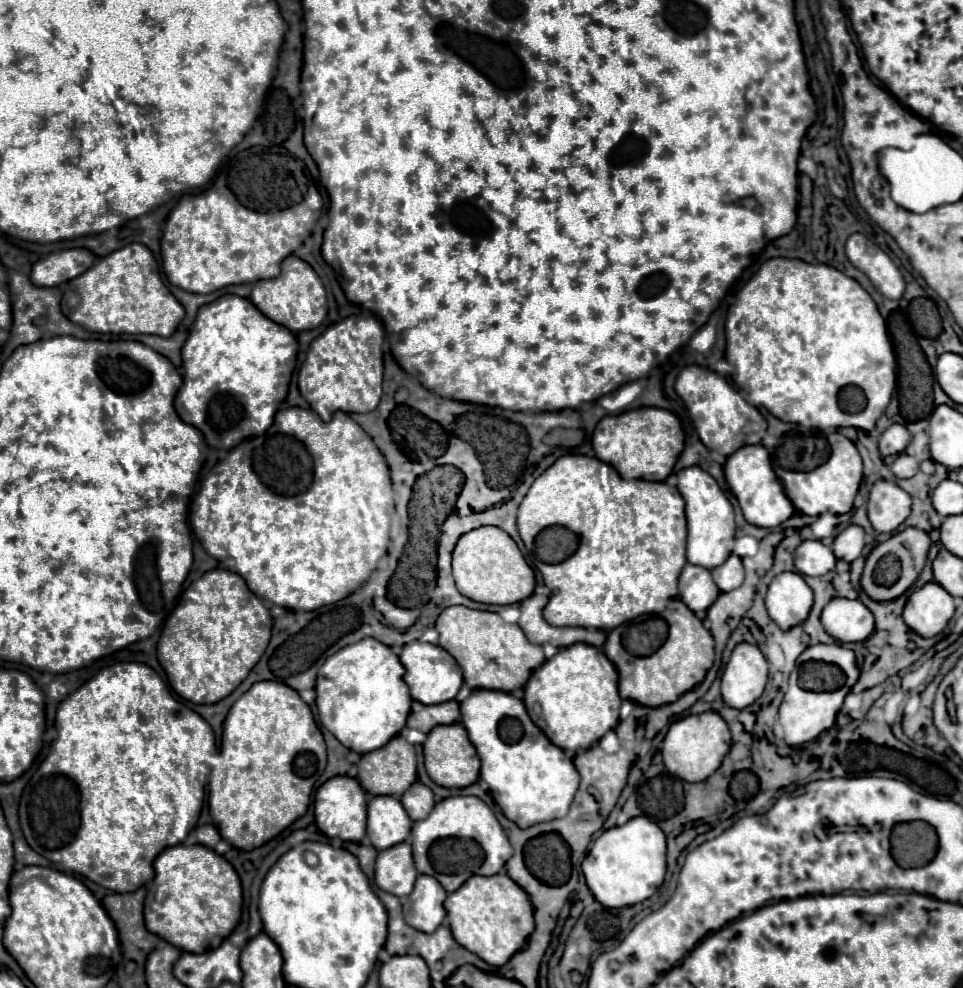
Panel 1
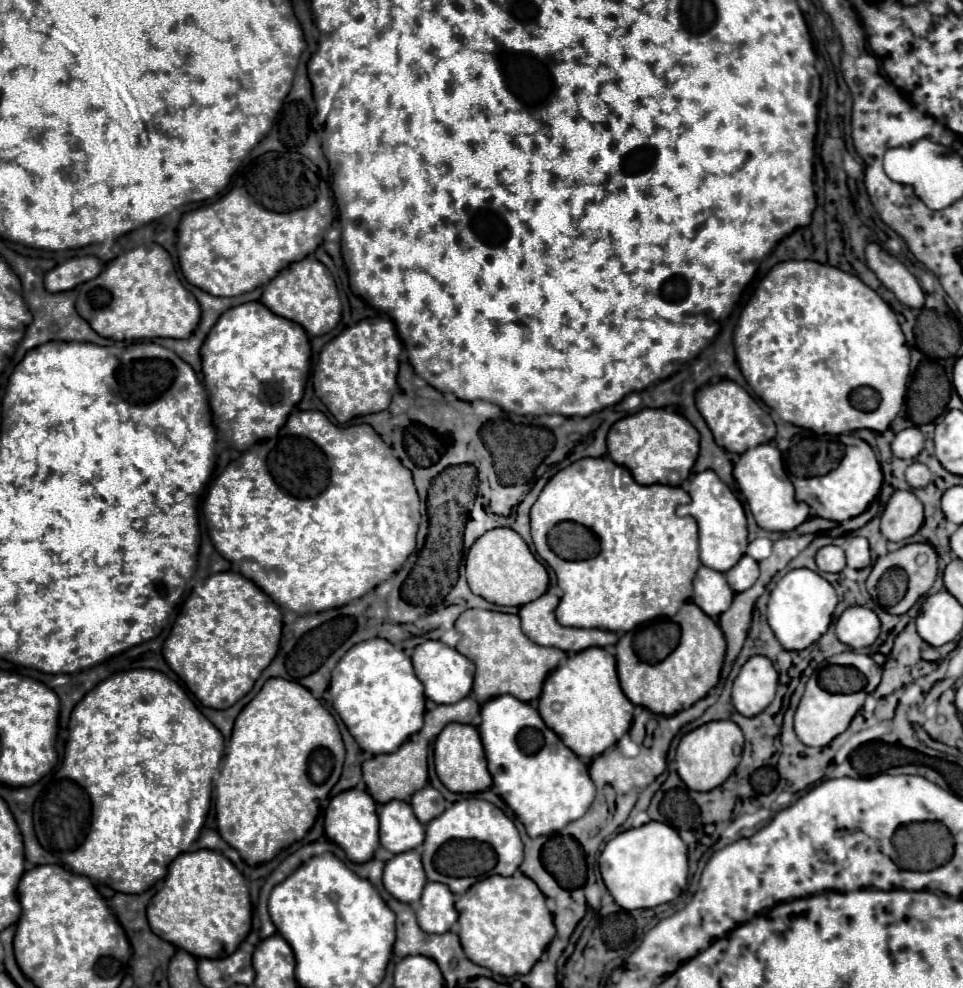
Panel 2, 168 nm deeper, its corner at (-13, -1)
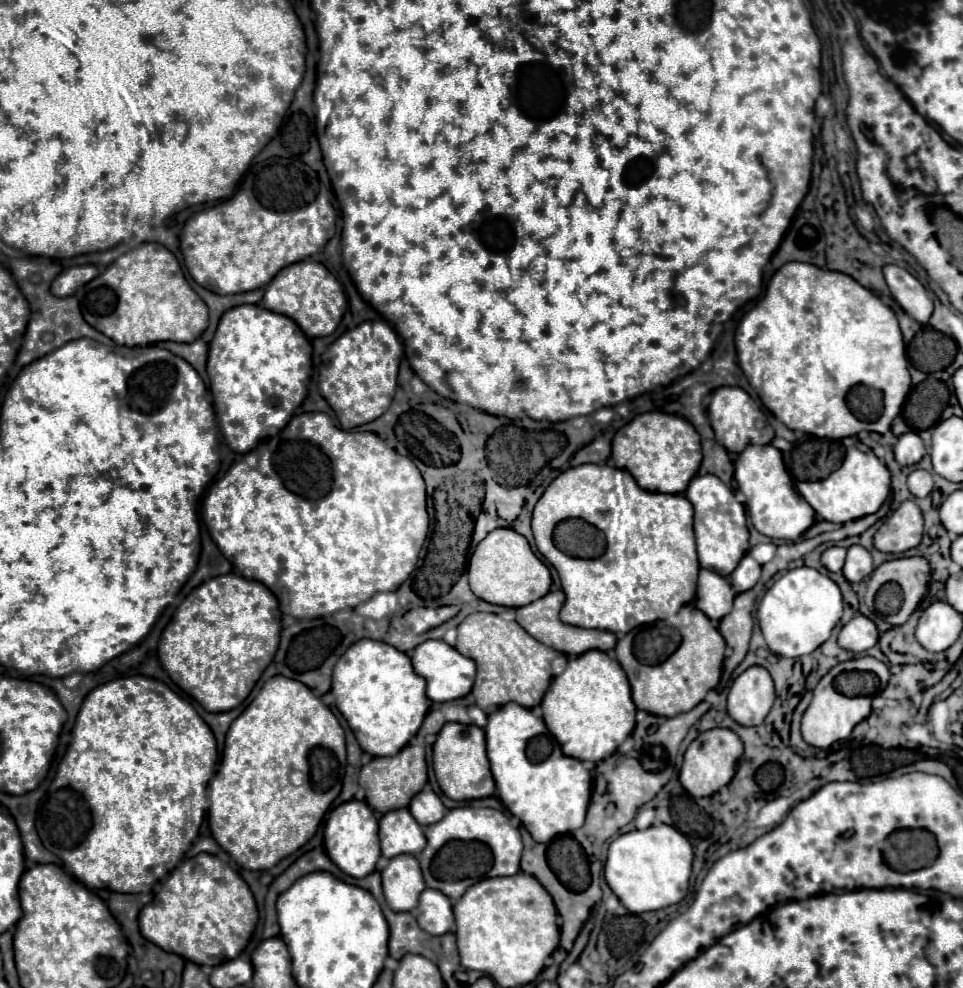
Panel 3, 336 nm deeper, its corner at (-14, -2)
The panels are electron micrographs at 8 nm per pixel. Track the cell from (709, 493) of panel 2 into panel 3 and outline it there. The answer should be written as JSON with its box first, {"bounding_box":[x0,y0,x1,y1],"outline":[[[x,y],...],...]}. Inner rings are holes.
{"bounding_box":[685,475,749,577],"outline":[[[697,475],[691,479],[685,497],[695,507],[695,537],[697,555],[703,569],[711,569],[723,577],[731,575],[741,557],[749,551],[749,531],[745,507],[735,499],[733,491],[715,475]]]}

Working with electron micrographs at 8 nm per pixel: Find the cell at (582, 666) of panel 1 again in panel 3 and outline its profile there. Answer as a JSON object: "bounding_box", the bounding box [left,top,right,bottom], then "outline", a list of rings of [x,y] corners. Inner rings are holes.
{"bounding_box":[541,649,637,761],"outline":[[[599,649],[567,662],[567,656],[559,655],[552,663],[553,675],[557,677],[541,701],[543,721],[563,747],[563,753],[579,761],[601,761],[615,753],[635,727],[637,709],[631,701],[629,681],[621,665]]]}

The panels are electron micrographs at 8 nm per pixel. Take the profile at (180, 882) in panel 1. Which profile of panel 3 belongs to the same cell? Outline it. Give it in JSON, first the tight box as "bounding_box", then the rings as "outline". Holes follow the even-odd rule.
{"bounding_box":[139,853,257,965],"outline":[[[199,853],[181,861],[163,883],[155,899],[139,913],[145,939],[169,953],[177,953],[197,965],[219,965],[235,959],[247,945],[255,923],[257,905],[247,883],[219,857]]]}

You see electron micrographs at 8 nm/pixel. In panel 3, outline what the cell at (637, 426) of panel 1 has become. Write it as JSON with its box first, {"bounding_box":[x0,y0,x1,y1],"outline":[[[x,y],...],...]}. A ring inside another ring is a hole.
{"bounding_box":[613,411,701,493],"outline":[[[649,411],[623,425],[613,437],[613,461],[627,469],[645,491],[683,493],[699,469],[701,441],[697,431],[681,417]]]}

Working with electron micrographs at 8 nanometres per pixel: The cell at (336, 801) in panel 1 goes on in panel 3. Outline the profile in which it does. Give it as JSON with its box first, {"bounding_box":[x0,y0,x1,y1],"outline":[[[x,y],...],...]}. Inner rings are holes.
{"bounding_box":[325,801,379,877],"outline":[[[345,801],[335,807],[325,823],[325,851],[339,865],[339,869],[351,877],[365,877],[375,871],[375,863],[379,859],[379,837],[377,837],[377,821],[373,809],[365,801]]]}

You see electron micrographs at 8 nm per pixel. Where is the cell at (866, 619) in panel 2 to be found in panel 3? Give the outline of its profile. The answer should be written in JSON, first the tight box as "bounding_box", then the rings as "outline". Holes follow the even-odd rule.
{"bounding_box":[839,613,879,653],"outline":[[[857,613],[849,623],[843,625],[839,633],[839,645],[847,651],[861,653],[871,649],[879,639],[879,631],[871,619]]]}

